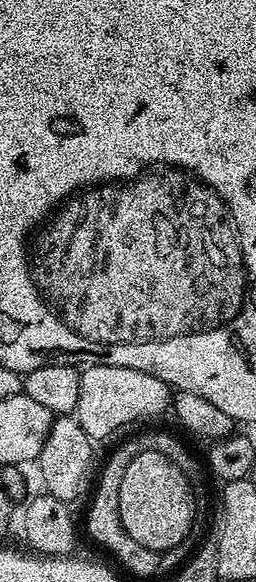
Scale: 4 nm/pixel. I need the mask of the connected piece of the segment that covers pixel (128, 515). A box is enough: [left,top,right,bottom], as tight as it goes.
[118,452,198,552]

